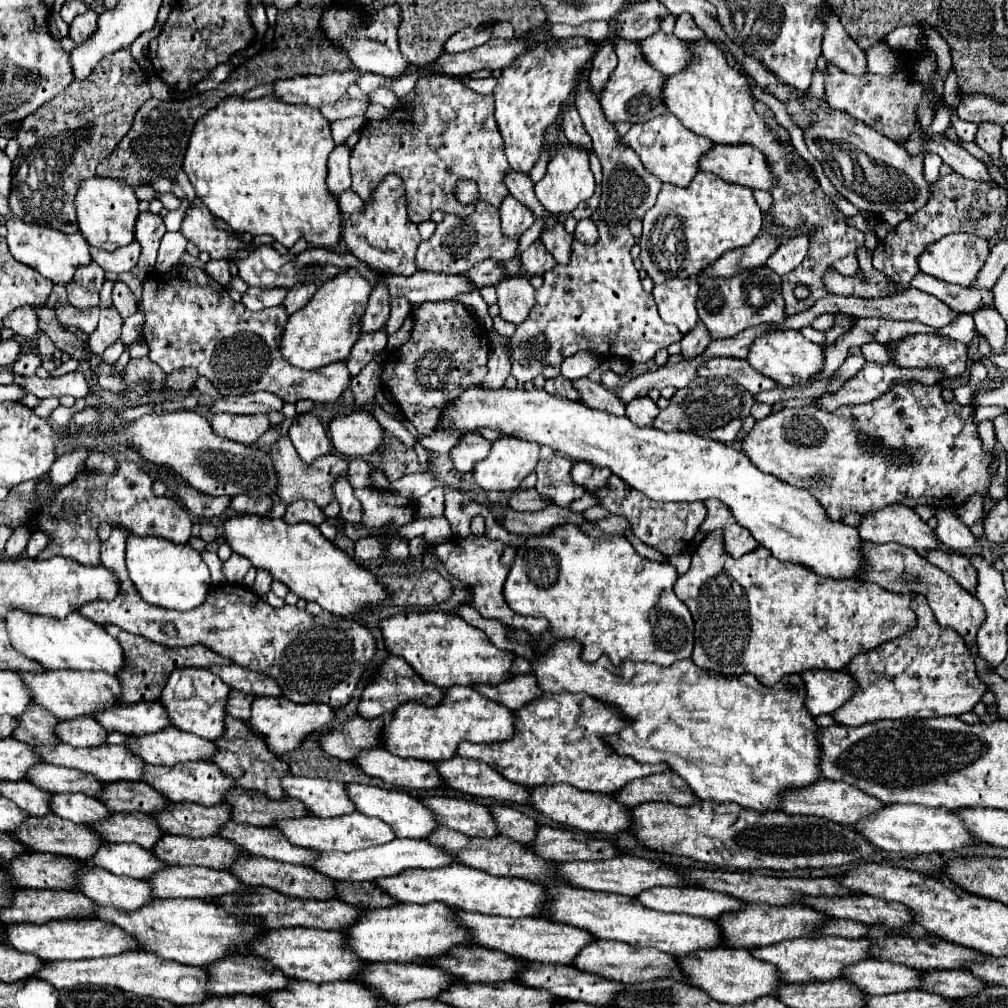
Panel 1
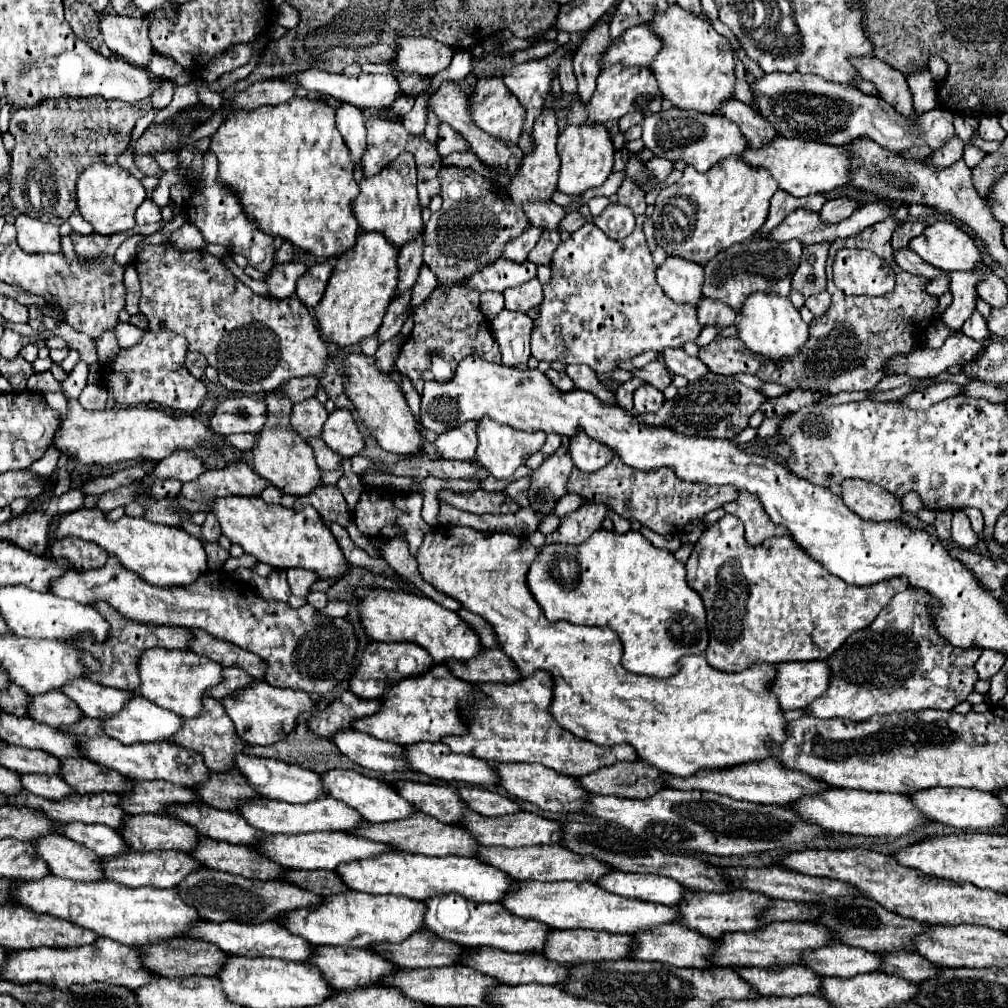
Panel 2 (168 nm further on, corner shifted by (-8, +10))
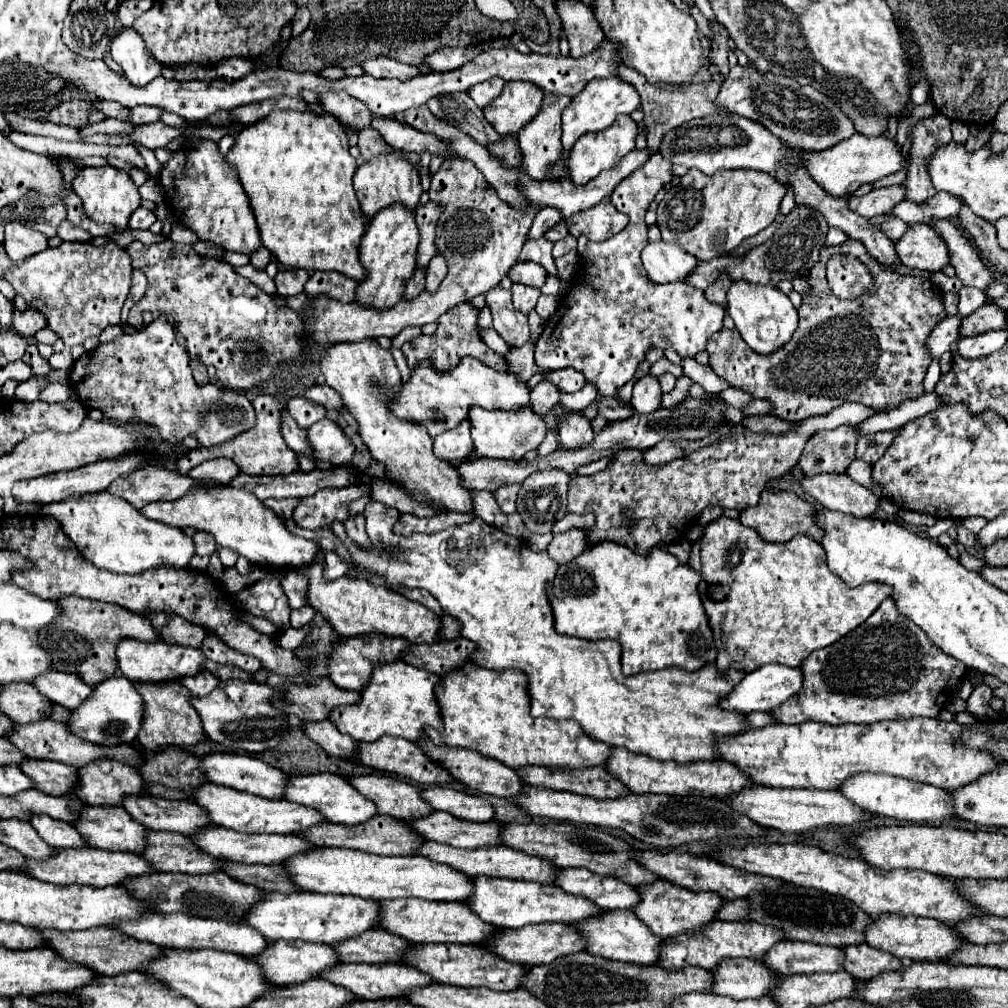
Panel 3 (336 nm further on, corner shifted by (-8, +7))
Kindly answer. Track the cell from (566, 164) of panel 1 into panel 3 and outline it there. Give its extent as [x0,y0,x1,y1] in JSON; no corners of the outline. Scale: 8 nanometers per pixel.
[568,117,638,187]

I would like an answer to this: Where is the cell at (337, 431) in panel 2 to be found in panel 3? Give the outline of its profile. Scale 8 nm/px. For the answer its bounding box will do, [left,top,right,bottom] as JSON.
[308,417,354,467]

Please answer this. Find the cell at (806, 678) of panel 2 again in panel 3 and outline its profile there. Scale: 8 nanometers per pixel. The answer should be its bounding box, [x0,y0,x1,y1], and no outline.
[722,665,804,713]

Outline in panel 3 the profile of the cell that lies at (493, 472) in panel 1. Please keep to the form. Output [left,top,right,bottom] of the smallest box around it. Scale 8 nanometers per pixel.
[468,407,546,461]

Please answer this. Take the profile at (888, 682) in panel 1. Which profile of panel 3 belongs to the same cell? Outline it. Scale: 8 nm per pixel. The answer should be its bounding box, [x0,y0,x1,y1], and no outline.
[772,597,968,725]

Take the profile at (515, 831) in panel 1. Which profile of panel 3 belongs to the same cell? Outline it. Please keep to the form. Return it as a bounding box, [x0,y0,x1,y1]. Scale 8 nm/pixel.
[422,787,494,821]

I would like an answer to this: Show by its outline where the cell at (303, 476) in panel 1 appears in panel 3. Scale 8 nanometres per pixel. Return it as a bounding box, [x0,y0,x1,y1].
[174,395,298,475]

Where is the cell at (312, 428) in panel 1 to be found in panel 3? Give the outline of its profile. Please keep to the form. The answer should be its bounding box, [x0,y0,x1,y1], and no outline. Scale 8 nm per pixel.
[286,397,326,429]

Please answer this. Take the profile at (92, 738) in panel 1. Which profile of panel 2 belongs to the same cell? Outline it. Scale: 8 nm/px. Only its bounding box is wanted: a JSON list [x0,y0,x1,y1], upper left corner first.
[26,692,82,728]

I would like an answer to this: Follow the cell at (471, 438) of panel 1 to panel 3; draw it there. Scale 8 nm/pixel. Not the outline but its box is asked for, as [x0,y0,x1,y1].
[434,421,474,461]

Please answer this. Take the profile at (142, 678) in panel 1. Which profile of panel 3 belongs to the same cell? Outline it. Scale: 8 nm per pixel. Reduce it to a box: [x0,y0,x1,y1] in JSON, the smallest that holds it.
[38,597,160,687]

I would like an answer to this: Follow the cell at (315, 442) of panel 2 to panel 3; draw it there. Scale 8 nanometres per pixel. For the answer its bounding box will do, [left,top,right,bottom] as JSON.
[282,411,314,459]

